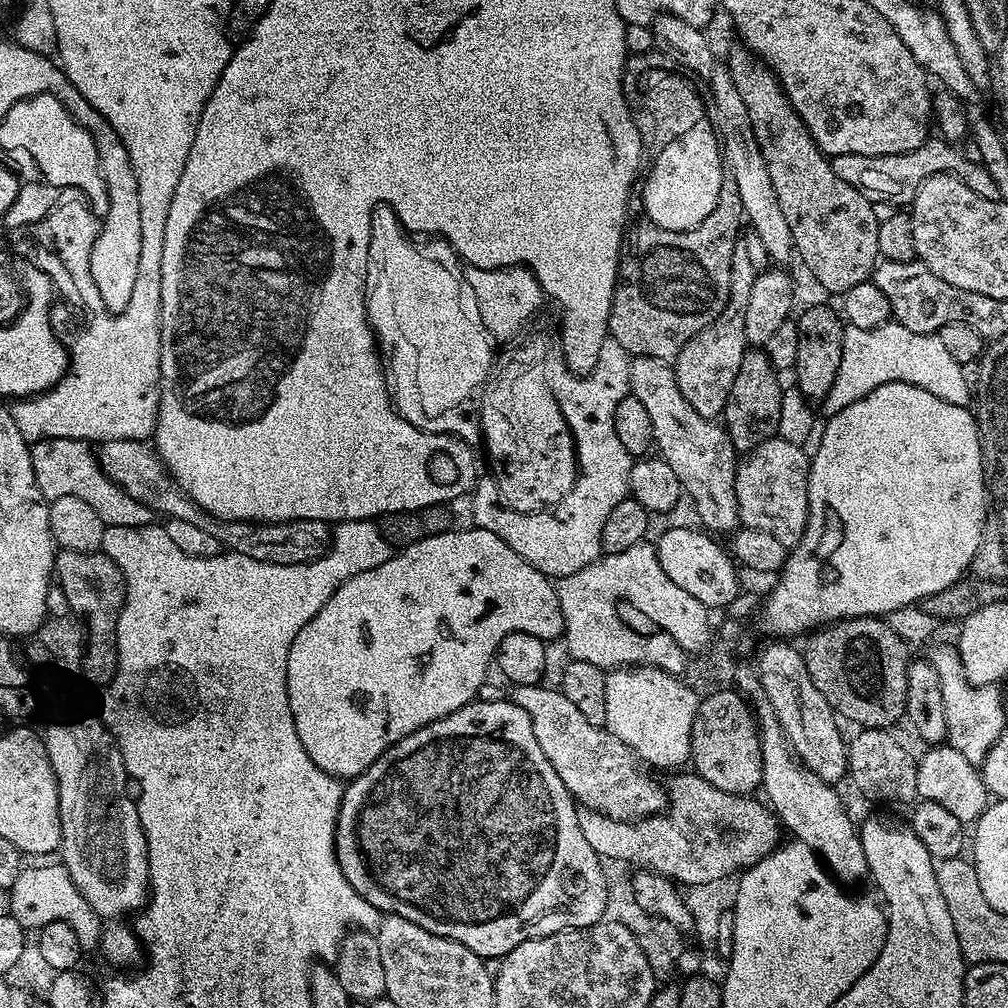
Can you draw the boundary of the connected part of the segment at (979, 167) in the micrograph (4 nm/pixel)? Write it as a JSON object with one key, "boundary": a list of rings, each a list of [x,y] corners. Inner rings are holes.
{"boundary":[[[929,138],[918,150],[906,154],[889,156],[863,156],[862,154],[842,154],[831,157],[832,169],[842,182],[850,182],[854,190],[861,192],[872,203],[886,202],[895,206],[911,205],[916,197],[916,187],[934,174],[950,173],[954,178],[966,182],[974,194],[991,200],[1001,199],[998,185],[991,176],[991,170],[981,161],[972,160],[959,147],[953,146],[943,138]]]}

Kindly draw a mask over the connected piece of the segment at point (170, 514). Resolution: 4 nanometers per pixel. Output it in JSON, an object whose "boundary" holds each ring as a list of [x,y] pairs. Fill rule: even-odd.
{"boundary":[[[106,440],[99,445],[98,459],[101,469],[105,475],[115,482],[118,487],[130,495],[131,498],[146,507],[152,512],[164,518],[182,518],[182,522],[190,522],[194,526],[207,530],[214,534],[218,542],[229,552],[246,554],[246,558],[254,558],[258,562],[270,562],[271,564],[305,564],[311,560],[317,560],[330,548],[330,528],[323,520],[287,520],[277,524],[261,524],[251,520],[220,520],[211,516],[209,512],[202,509],[177,486],[176,479],[171,476],[163,462],[160,461],[157,449],[151,443],[143,440]]]}

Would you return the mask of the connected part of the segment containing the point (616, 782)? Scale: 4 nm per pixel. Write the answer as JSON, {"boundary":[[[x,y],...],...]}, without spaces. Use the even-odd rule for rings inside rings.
{"boundary":[[[543,683],[530,686],[515,686],[511,689],[512,703],[522,706],[530,714],[534,726],[534,738],[546,754],[546,762],[554,766],[554,774],[562,778],[566,790],[577,805],[600,812],[615,820],[635,822],[663,813],[668,806],[668,793],[663,783],[659,784],[653,773],[632,753],[625,744],[605,727],[599,728],[590,722],[566,698],[559,687],[544,688]]]}

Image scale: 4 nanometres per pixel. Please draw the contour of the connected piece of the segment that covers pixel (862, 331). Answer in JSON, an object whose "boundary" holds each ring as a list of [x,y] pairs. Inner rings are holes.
{"boundary":[[[895,322],[877,328],[848,326],[844,329],[842,362],[838,366],[838,374],[834,374],[834,386],[830,386],[822,401],[823,415],[830,417],[838,414],[838,410],[846,410],[850,402],[858,402],[858,398],[866,398],[870,390],[878,390],[878,386],[886,386],[890,382],[922,386],[922,390],[930,390],[930,394],[945,402],[967,408],[973,403],[974,392],[971,387],[968,389],[964,372],[965,365],[952,357],[938,334],[918,334]]]}

